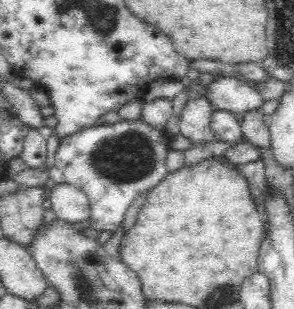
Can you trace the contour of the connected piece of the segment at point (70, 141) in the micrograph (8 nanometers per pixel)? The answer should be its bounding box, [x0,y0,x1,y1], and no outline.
[54,119,170,233]

